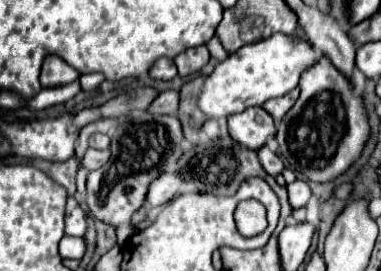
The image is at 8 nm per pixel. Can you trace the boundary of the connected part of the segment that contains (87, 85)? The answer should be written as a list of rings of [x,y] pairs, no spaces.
[[[89,73],[89,75],[81,75],[81,77],[79,77],[79,83],[81,83],[83,91],[91,91],[91,89],[99,87],[103,79],[105,79],[105,77],[103,77],[101,73]]]

